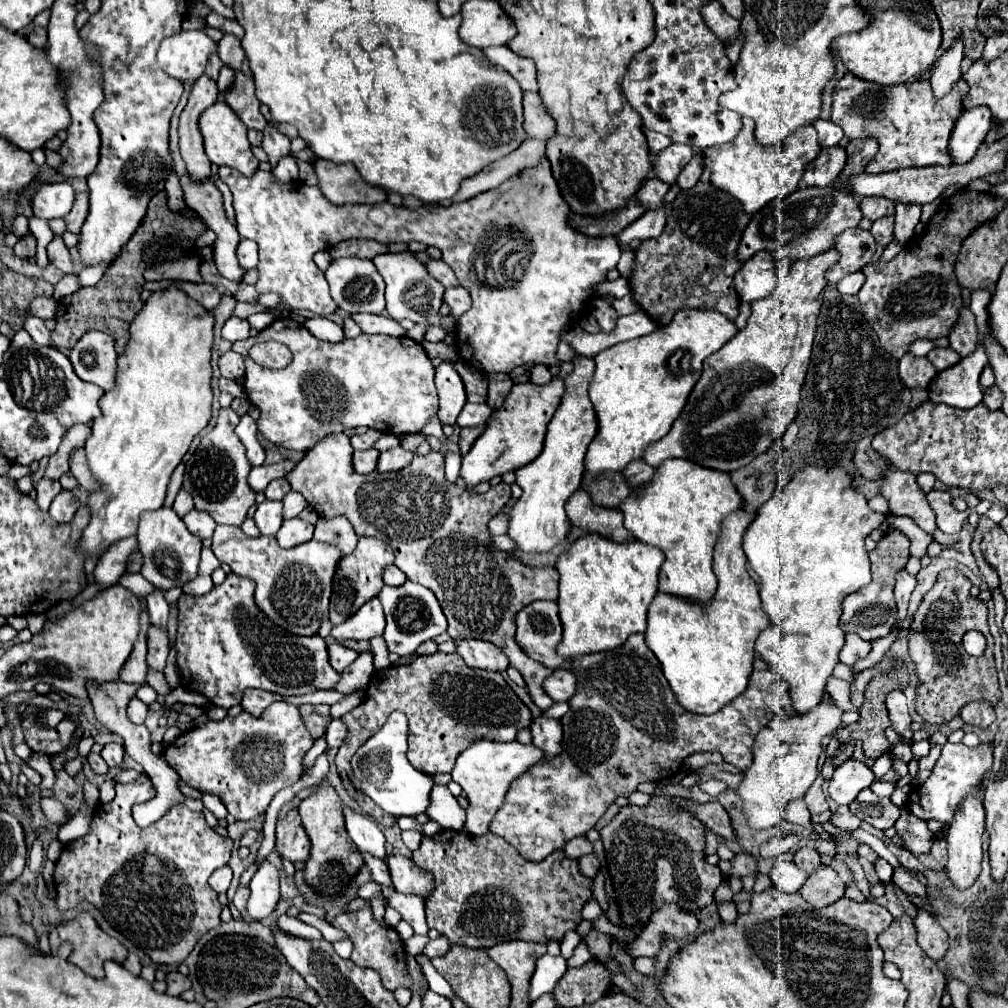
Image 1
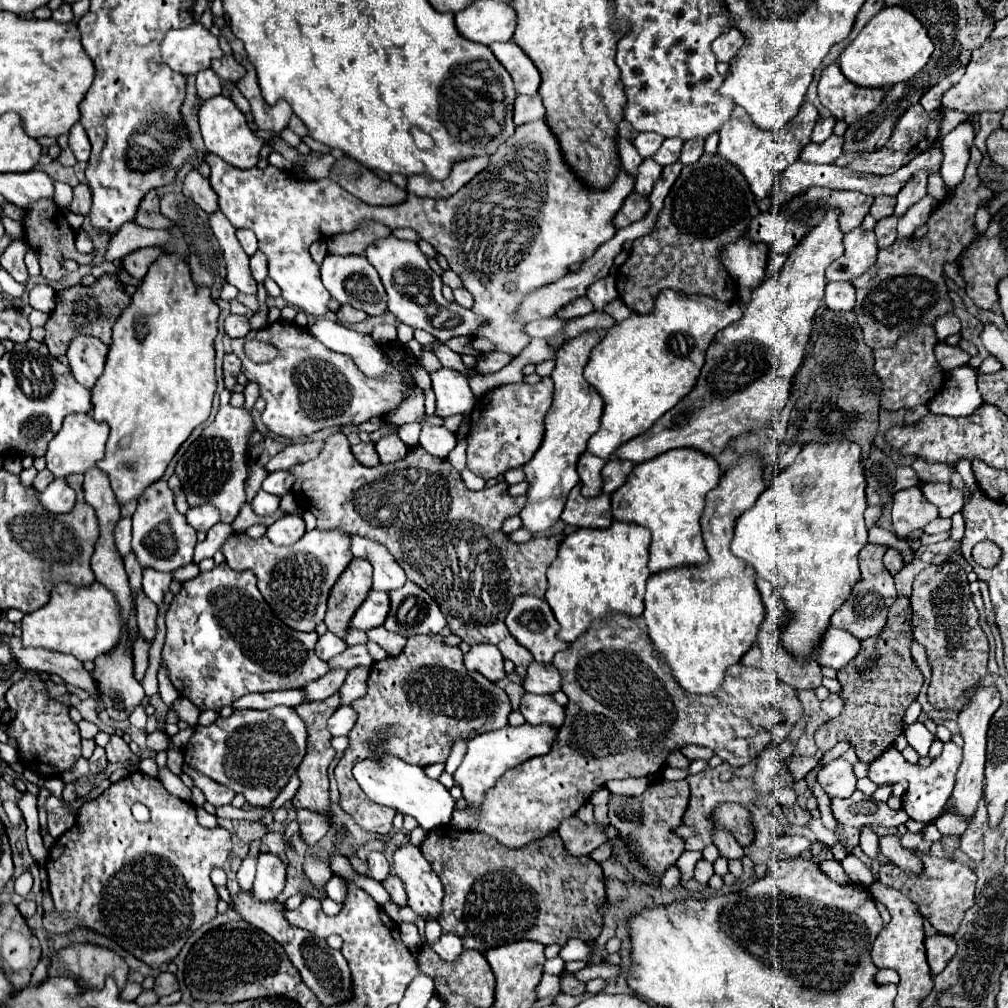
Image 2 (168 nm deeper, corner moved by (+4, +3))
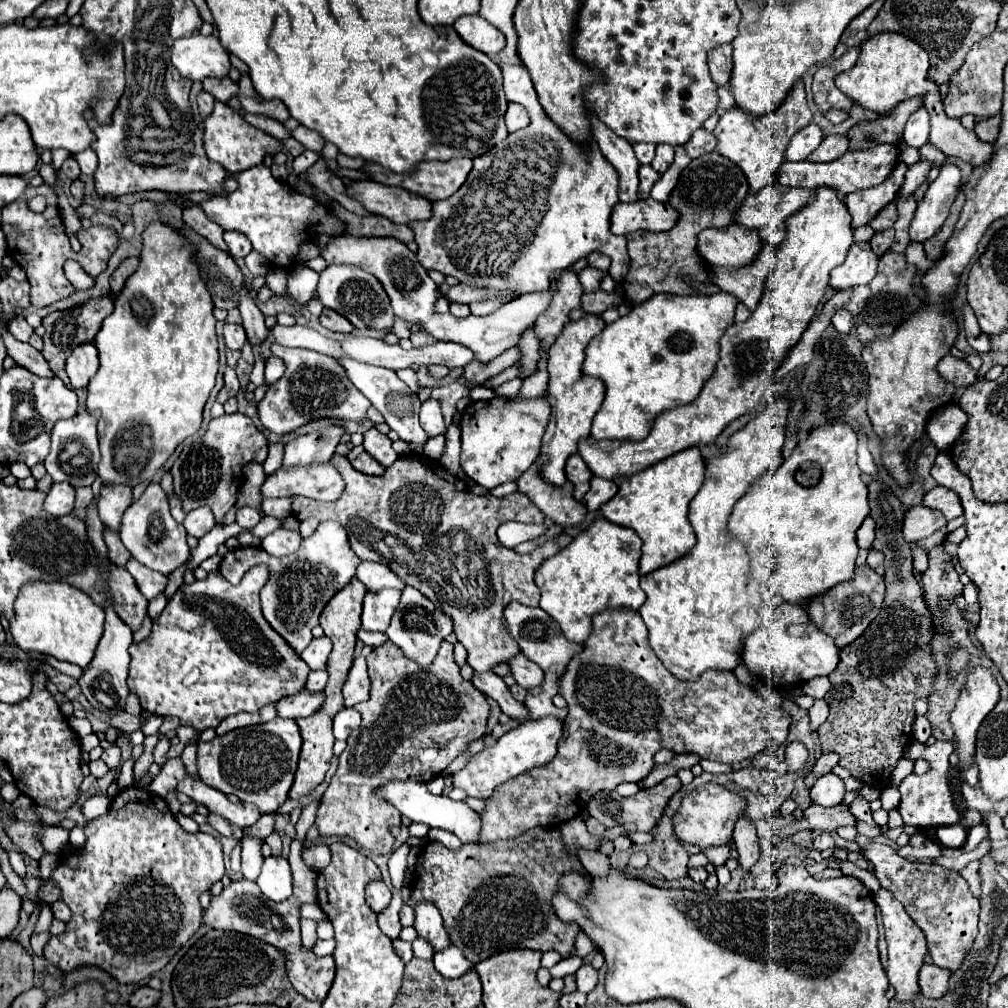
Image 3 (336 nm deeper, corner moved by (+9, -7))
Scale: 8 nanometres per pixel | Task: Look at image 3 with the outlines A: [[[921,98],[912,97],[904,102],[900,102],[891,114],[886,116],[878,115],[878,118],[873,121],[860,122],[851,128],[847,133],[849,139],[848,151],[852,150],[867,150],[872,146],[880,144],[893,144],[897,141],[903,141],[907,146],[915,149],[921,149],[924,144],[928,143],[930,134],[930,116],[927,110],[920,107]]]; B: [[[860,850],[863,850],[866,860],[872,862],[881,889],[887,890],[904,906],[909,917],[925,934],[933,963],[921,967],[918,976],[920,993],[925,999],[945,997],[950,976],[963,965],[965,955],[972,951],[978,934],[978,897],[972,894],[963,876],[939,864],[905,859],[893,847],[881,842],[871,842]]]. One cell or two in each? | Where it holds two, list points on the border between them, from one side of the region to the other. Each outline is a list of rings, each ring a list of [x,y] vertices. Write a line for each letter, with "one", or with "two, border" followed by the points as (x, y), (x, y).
A: two, border (919, 108), (904, 123), (902, 139)
B: two, border (931, 963), (947, 969), (951, 973)

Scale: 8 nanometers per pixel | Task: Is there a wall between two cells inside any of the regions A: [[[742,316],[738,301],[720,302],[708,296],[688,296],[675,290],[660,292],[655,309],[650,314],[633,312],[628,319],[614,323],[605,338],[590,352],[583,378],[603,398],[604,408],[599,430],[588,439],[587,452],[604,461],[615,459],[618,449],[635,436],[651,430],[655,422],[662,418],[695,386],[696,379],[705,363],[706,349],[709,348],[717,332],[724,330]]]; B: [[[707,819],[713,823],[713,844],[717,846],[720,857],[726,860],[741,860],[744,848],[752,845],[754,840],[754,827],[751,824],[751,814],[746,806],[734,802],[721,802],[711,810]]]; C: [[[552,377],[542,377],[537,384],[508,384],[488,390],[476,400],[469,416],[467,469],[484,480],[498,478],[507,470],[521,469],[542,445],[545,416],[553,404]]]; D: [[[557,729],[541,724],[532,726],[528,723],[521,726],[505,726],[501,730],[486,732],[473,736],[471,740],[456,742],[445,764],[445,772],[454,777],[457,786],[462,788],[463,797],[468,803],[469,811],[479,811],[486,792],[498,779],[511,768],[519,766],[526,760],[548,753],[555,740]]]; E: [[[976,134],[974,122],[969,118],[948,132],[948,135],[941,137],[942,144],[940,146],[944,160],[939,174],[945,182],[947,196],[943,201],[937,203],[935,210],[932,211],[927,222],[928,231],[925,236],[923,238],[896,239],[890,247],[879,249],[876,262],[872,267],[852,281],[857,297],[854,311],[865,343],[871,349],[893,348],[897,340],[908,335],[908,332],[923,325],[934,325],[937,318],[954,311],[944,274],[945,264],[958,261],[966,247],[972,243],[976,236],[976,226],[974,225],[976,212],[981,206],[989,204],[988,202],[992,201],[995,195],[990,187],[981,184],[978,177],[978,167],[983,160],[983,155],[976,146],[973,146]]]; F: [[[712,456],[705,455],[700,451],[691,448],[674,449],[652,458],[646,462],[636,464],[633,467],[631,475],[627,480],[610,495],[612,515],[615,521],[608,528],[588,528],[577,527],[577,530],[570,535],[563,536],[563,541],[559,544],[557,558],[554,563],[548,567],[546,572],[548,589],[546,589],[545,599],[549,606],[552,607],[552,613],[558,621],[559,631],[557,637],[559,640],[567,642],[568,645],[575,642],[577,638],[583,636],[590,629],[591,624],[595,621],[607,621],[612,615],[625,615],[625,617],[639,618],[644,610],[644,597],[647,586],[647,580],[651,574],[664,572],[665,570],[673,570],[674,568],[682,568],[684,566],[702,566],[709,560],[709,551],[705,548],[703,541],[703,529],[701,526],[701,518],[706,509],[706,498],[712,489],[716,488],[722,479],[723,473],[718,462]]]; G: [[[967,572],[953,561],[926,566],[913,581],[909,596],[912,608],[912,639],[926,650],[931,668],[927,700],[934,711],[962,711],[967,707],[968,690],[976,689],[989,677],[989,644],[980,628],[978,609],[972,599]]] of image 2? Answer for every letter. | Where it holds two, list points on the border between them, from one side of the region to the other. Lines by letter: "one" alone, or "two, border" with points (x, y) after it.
A: one
B: two, border (714, 826), (718, 825), (729, 831), (743, 848)
C: one
D: two, border (467, 741), (467, 748), (463, 758), (453, 772), (453, 775)
E: two, border (973, 146), (970, 149), (963, 177), (947, 193)
F: two, border (615, 521), (633, 522), (642, 525), (651, 534), (647, 562), (647, 568), (651, 573)
G: one

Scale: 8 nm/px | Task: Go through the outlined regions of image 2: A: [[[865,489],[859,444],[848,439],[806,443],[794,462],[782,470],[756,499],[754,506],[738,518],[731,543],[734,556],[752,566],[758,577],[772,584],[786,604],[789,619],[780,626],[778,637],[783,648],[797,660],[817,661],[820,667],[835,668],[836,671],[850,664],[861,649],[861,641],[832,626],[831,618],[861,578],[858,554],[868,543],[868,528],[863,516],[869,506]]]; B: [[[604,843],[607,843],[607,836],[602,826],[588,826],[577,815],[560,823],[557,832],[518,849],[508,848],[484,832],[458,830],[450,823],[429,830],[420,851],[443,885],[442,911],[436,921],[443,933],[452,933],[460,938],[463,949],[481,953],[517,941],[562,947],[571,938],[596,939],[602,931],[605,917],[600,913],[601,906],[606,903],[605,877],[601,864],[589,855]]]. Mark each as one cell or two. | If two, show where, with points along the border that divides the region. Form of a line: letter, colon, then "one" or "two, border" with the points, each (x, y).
A: two, border (830, 624), (820, 640), (817, 660)
B: two, border (557, 832), (563, 846), (573, 855), (588, 855)

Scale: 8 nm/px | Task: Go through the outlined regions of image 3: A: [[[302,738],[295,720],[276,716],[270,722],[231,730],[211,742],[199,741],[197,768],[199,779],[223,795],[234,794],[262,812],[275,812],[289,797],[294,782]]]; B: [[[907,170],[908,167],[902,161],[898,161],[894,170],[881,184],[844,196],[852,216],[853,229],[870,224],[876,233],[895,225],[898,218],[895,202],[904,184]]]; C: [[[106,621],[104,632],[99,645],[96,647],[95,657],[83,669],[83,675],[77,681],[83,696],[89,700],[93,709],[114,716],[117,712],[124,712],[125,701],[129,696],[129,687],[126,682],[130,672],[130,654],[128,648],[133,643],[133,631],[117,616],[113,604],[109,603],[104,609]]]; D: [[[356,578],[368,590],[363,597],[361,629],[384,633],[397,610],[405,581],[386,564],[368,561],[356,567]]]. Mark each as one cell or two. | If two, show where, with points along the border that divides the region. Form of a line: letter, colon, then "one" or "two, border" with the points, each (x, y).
A: one
B: two, border (894, 202), (885, 205), (870, 223)
C: one
D: two, border (368, 591), (381, 588), (397, 588), (401, 591)

